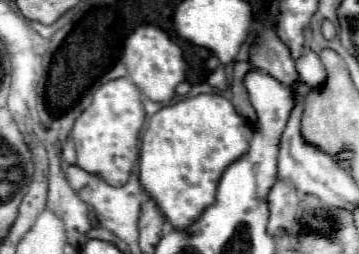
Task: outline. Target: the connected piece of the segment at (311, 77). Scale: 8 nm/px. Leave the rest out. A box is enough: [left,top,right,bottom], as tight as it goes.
[296,50,326,90]

